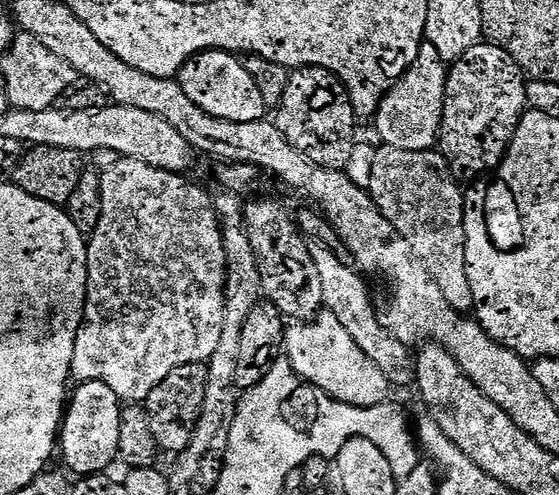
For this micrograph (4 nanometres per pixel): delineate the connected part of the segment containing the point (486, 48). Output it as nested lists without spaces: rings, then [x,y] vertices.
[[[481,41],[447,68],[444,80],[444,116],[440,118],[438,151],[464,175],[495,168],[507,150],[512,132],[526,110],[525,76],[519,65],[494,42]]]

